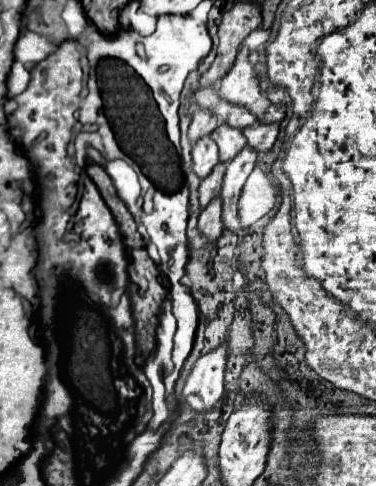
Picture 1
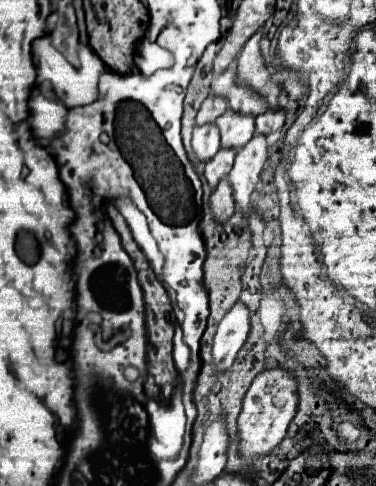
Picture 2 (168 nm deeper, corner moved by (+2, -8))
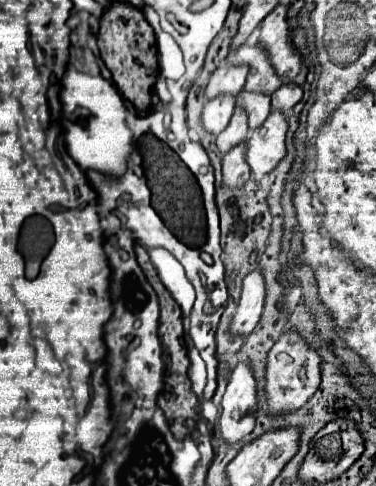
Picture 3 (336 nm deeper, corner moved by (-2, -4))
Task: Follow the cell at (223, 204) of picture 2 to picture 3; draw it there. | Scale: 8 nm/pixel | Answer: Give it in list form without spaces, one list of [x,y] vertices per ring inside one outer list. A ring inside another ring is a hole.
[[[241,144],[223,156],[223,186],[229,190],[243,188],[249,178],[249,166],[245,164],[245,144]]]

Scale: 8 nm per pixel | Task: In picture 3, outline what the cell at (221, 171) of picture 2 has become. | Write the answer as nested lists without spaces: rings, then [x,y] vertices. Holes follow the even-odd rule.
[[[235,112],[229,126],[221,132],[221,136],[217,136],[217,148],[219,154],[225,156],[231,148],[243,144],[247,140],[247,124],[245,124],[245,112]]]

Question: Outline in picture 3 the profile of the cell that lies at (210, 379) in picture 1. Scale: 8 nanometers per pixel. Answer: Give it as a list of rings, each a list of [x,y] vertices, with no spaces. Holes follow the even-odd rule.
[[[253,270],[243,280],[243,292],[241,292],[237,310],[231,318],[229,332],[239,334],[243,338],[249,336],[253,332],[253,328],[257,326],[257,322],[259,322],[263,302],[265,302],[265,282],[263,282],[261,272]]]

